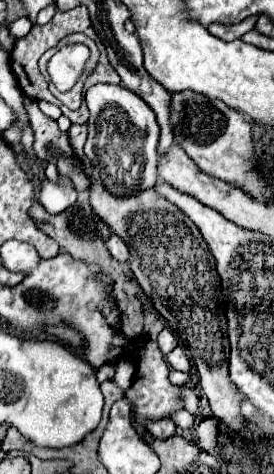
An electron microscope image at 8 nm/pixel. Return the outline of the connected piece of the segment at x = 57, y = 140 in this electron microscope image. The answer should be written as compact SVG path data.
M25 97L25 109L31 115L31 129L35 133L33 151L41 161L51 161L57 165L59 175L69 179L79 193L91 191L91 177L85 173L83 161L75 155L69 135L57 127L57 121L43 115L37 107L37 101Z

